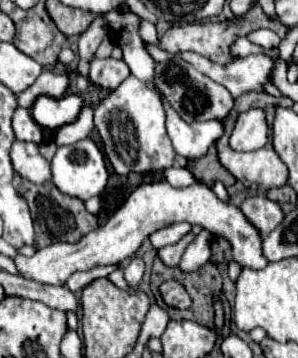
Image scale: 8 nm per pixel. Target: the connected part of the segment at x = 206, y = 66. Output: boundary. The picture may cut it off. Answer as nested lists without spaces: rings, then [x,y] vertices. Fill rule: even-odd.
[[[181,53],[181,57],[197,71],[227,87],[235,99],[249,91],[263,91],[265,83],[271,81],[271,69],[275,63],[269,55],[263,53],[237,57],[227,65],[219,65],[197,53]]]

